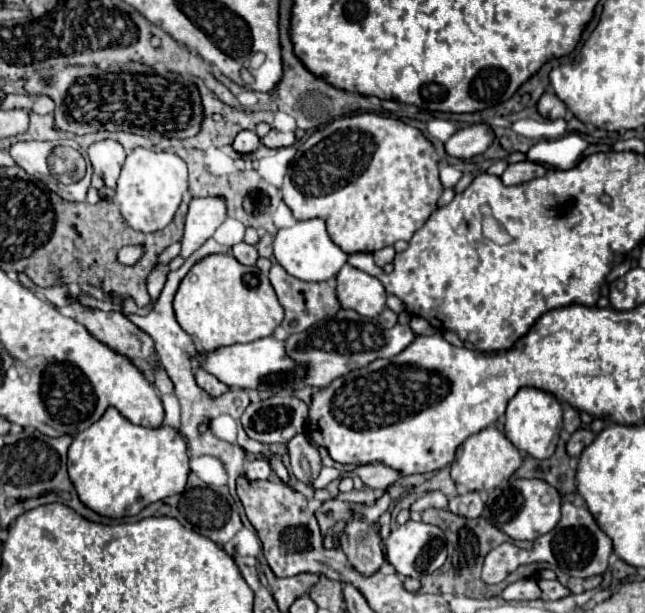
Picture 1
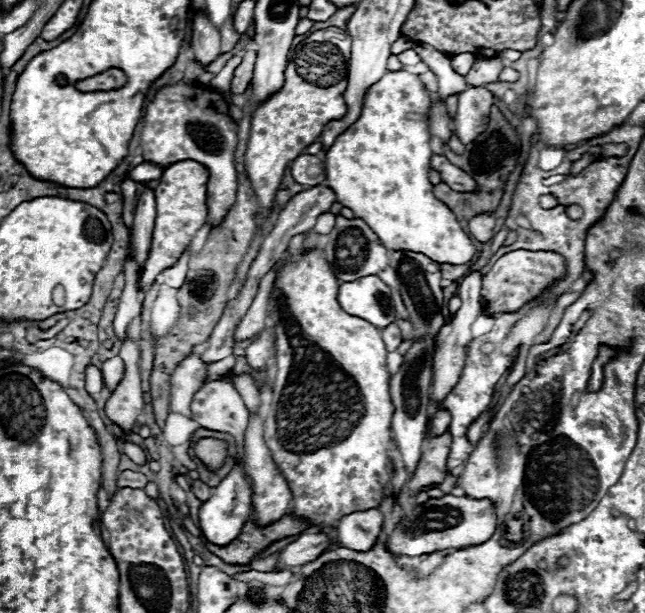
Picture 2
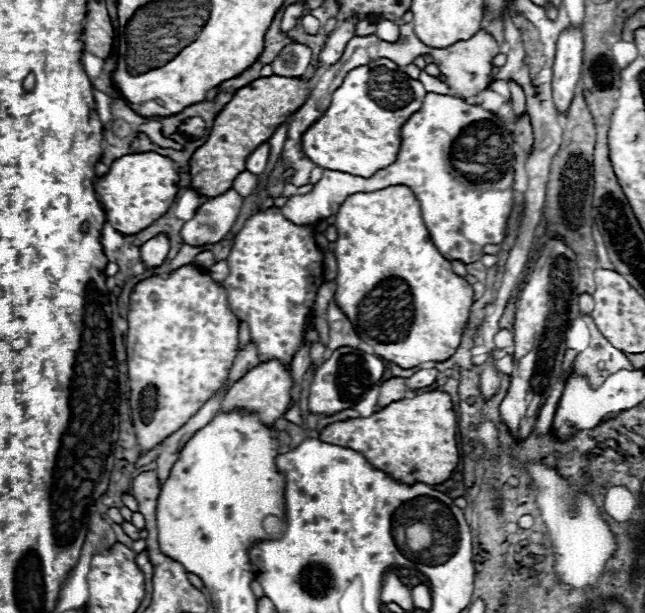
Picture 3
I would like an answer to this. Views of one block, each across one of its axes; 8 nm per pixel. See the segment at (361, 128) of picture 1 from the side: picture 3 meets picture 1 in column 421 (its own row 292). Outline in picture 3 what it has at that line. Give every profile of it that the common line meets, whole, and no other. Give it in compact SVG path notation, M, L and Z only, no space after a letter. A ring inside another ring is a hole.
M184 264L168 276L150 276L138 282L130 294L128 308L128 376L130 406L136 440L142 452L158 446L166 436L182 428L228 380L234 358L238 356L238 318L228 306L228 292L214 282L206 270Z

